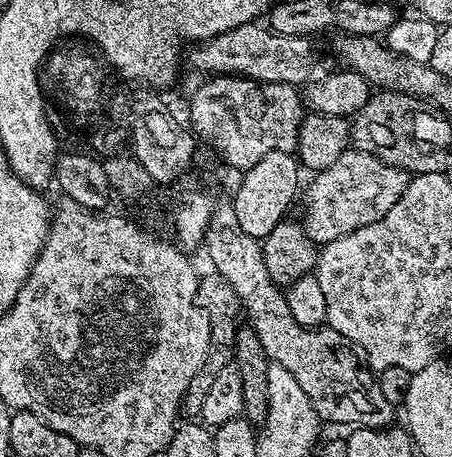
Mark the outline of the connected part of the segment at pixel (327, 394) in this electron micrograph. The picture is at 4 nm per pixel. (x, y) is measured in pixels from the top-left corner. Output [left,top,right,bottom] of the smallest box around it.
[203,205,394,430]

